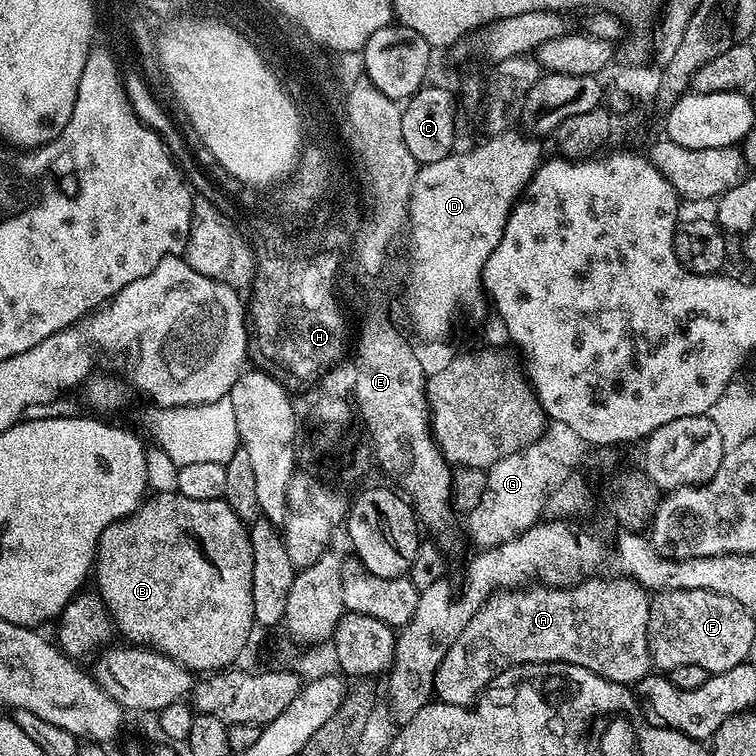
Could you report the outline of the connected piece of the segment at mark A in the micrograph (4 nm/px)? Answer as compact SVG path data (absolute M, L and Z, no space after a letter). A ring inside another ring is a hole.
M585 578L570 588L525 586L495 592L466 622L466 630L458 634L458 642L446 650L446 658L434 674L434 696L441 704L469 707L498 674L519 664L573 664L582 666L610 682L639 685L653 671L648 649L649 593L631 578L596 580Z

